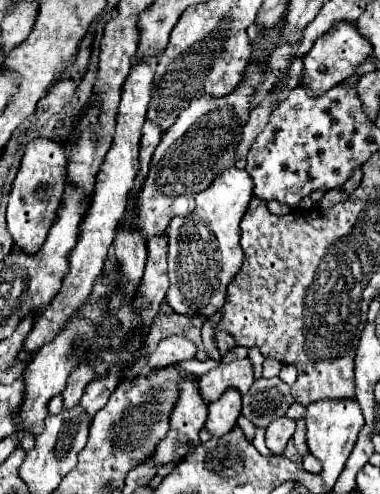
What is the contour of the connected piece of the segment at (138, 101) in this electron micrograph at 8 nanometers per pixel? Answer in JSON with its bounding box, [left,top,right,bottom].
[16,57,158,361]

